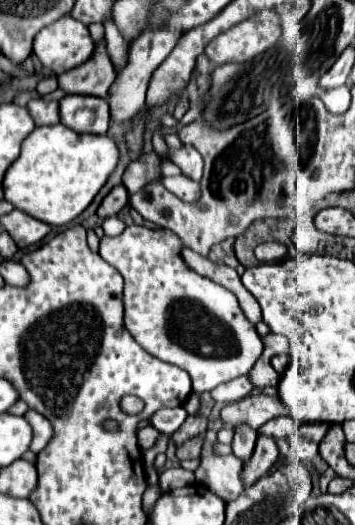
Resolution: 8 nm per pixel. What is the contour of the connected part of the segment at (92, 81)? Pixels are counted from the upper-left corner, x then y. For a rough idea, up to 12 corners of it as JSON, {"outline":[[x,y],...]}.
{"outline":[[105,39],[83,65],[59,75],[65,93],[107,99],[115,69]]}

